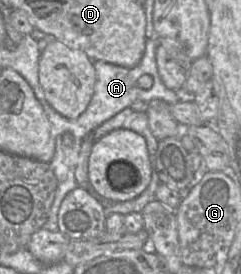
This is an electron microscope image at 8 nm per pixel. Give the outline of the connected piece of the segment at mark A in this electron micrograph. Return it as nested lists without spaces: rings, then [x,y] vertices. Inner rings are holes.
[[[147,39],[146,49],[142,60],[134,68],[124,68],[103,61],[94,61],[93,65],[96,71],[96,83],[94,94],[86,108],[86,110],[76,119],[68,119],[56,112],[50,105],[42,105],[44,112],[50,122],[51,135],[55,138],[56,151],[49,162],[49,165],[54,172],[58,187],[56,189],[54,202],[50,209],[49,217],[43,226],[43,229],[49,231],[58,231],[58,211],[65,196],[78,187],[75,170],[79,159],[81,144],[84,138],[91,134],[98,126],[114,117],[124,109],[130,108],[136,100],[142,100],[148,103],[152,100],[162,100],[169,105],[178,103],[179,95],[168,89],[162,82],[156,63],[155,51],[158,45],[157,40]],[[148,75],[152,78],[152,86],[145,90],[138,86],[140,77]]]

